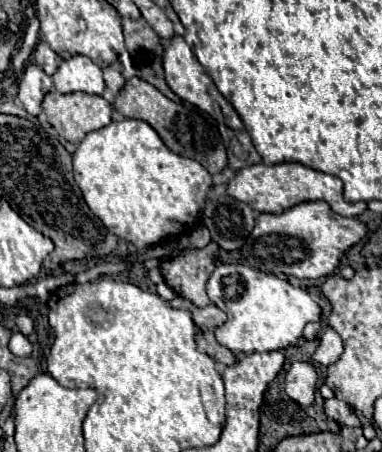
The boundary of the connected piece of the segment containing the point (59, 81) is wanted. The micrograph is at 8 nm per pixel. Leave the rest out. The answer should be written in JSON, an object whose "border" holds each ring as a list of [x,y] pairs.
{"border":[[[74,55],[62,61],[58,71],[52,75],[52,81],[60,93],[82,91],[88,95],[102,95],[106,87],[102,69],[84,55]]]}

